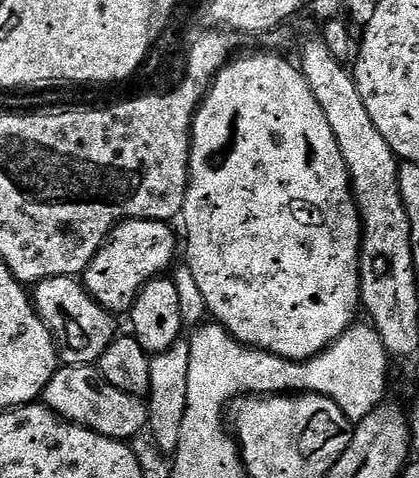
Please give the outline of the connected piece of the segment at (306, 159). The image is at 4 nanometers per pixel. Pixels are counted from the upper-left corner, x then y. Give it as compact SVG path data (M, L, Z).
M268 53L268 54L272 54L272 55L248 55L248 56L246 56L246 57L245 57L245 59L236 59L236 60L234 60L234 61L233 61L233 63L232 63L232 60L231 60L231 61L228 61L228 62L225 62L225 64L224 64L224 66L223 66L223 67L221 67L221 68L220 68L220 70L219 70L219 71L217 71L217 73L216 73L216 78L215 78L215 79L213 79L213 80L212 80L212 88L211 88L211 89L209 89L209 90L208 90L208 93L207 93L207 95L205 95L205 96L204 96L204 100L202 100L202 101L201 101L201 102L200 102L200 106L199 106L199 107L197 107L197 109L196 109L196 116L195 116L195 117L194 117L194 121L193 121L193 122L192 122L192 152L191 152L191 153L190 153L190 165L189 165L189 166L188 166L188 192L187 192L187 193L186 193L186 201L185 201L185 202L184 202L184 210L183 210L183 212L182 212L182 220L183 220L183 219L184 219L184 235L185 235L185 237L186 237L186 238L188 238L188 259L186 259L186 266L187 266L187 267L188 267L188 268L189 268L189 269L190 269L190 271L191 271L191 272L192 272L192 273L193 273L193 275L194 275L194 280L196 280L196 281L197 281L197 283L198 283L198 288L199 288L199 291L200 291L200 292L201 292L201 293L202 293L202 296L203 296L203 297L205 297L205 301L206 301L206 305L207 305L207 306L208 306L208 312L207 312L207 314L208 314L208 315L209 315L209 316L211 316L211 318L212 318L212 319L213 319L213 320L215 320L215 322L217 322L217 323L219 323L219 324L220 324L220 326L222 326L222 327L224 327L224 328L225 328L225 329L227 329L227 331L229 331L229 333L231 333L231 334L232 334L232 336L234 336L234 337L235 337L235 338L236 338L236 340L237 340L237 341L238 341L238 342L240 342L240 343L242 343L242 344L245 344L245 345L247 345L247 346L249 346L249 347L255 347L255 348L256 348L256 350L257 350L257 351L269 351L269 352L270 352L270 353L274 353L274 354L275 354L275 355L277 355L277 356L278 356L278 357L282 357L282 358L283 358L283 359L298 359L298 360L302 360L302 359L313 359L313 357L314 357L314 356L315 356L315 355L320 355L320 354L321 354L321 353L323 353L323 352L324 352L324 350L325 350L325 349L326 349L326 348L328 348L328 347L329 347L329 345L331 345L331 344L332 344L332 343L333 343L333 341L335 341L335 340L336 340L336 339L340 339L340 338L341 338L341 337L342 337L342 333L346 333L346 332L347 332L347 331L348 331L348 328L349 328L349 327L351 327L351 326L353 326L353 324L355 324L355 323L356 323L356 322L357 322L357 319L356 319L356 310L357 310L357 311L358 311L358 312L359 312L359 311L360 311L360 310L361 310L361 307L362 307L362 302L361 302L361 300L360 300L360 240L361 240L361 238L362 238L362 228L361 228L361 225L360 225L360 210L358 210L358 209L357 209L357 208L356 208L356 196L355 196L355 195L353 195L353 193L352 193L352 178L350 178L350 176L348 176L348 166L347 166L347 165L346 165L346 161L345 161L345 160L344 160L344 157L343 157L343 155L342 155L342 149L341 149L341 148L340 148L340 145L339 145L339 143L338 143L338 141L337 141L337 140L336 140L336 137L335 137L335 133L334 133L334 129L332 129L332 128L331 128L331 127L330 127L330 121L328 121L328 120L327 120L327 119L326 119L326 113L325 113L325 112L324 112L324 107L323 107L323 106L322 106L322 105L320 105L320 104L319 104L319 103L318 103L318 101L317 101L317 100L316 100L316 97L315 97L315 95L314 95L314 93L313 93L313 92L312 92L312 90L311 90L311 89L310 89L310 85L309 85L309 84L308 84L308 83L307 83L307 82L306 82L306 81L305 81L305 79L304 79L304 72L303 72L303 71L301 71L301 70L300 70L300 68L299 68L299 66L297 66L297 64L296 64L296 63L295 63L295 62L292 62L292 63L287 63L287 61L286 61L286 60L284 60L284 59L279 59L279 57L278 57L278 56L276 56L276 55L279 55L279 54L276 54L276 53Z

